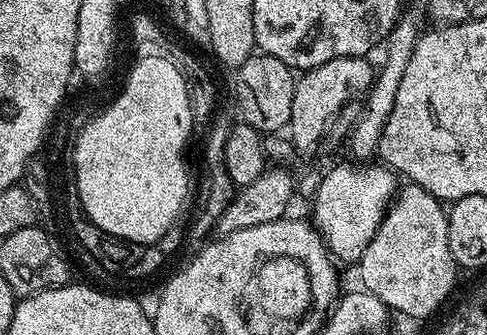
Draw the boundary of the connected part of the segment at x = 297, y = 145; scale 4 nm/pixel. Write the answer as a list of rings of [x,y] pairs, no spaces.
[[[343,56],[322,66],[309,68],[297,79],[294,86],[294,102],[290,106],[290,122],[286,132],[297,153],[312,152],[320,144],[320,139],[328,132],[328,127],[337,123],[338,117],[352,100],[359,101],[372,87],[374,64],[362,56]]]

